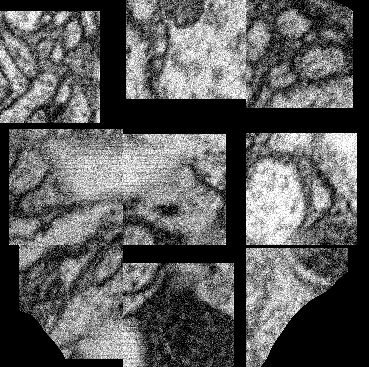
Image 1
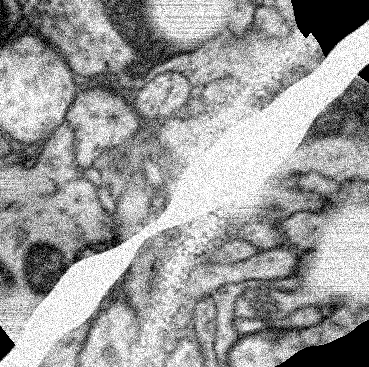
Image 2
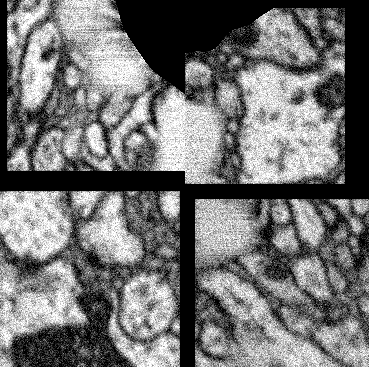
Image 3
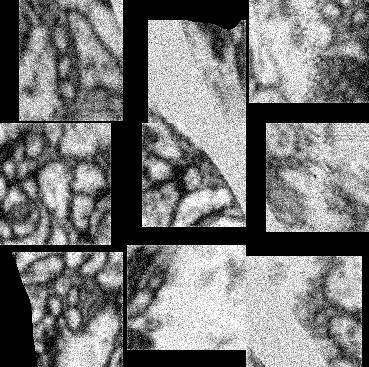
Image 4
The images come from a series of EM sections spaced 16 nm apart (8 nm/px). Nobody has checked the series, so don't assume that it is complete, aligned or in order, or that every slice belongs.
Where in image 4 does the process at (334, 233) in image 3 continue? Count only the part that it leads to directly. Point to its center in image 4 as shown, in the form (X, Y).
(26, 169)

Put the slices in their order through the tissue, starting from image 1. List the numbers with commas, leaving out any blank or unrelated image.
1, 2, 3, 4

